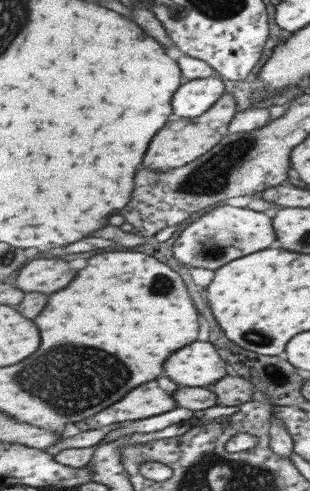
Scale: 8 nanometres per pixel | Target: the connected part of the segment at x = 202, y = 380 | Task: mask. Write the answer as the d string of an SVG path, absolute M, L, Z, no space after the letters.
M196 342L170 358L166 374L184 386L210 386L228 376L228 367L214 344Z

